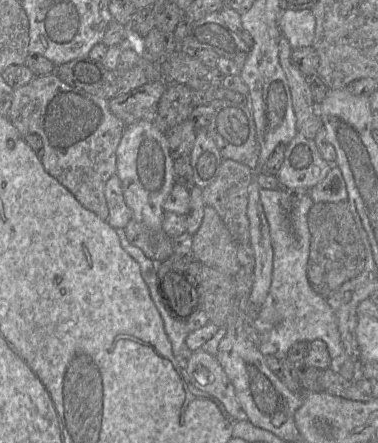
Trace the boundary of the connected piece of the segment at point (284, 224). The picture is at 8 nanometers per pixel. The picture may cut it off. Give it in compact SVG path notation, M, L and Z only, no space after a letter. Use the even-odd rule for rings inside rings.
M283 187L275 190L261 188L259 197L269 225L270 241L273 250L273 269L269 295L271 295L274 300L278 300L278 302L288 302L289 306L285 312L285 318L279 324L269 332L261 333L262 342L258 346L258 350L264 356L272 355L281 359L283 357L287 357L288 350L296 342L305 341L310 343L314 340L322 340L326 343L328 352L332 359L345 355L346 360L351 359L355 363L355 361L359 359L359 356L357 354L355 359L355 353L349 356L345 352L338 330L335 311L328 305L326 297L314 291L307 277L307 263L309 259L311 240L307 223L307 215L310 208L314 205L313 200L308 194L305 194L302 197L299 197L295 202L292 202L290 195L287 193L287 189Z

